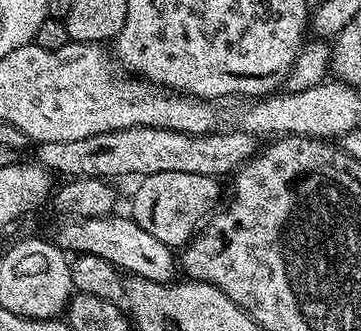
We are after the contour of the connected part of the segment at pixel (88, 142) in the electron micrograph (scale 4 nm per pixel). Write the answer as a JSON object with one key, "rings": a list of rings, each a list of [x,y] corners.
{"rings":[[[121,128],[118,132],[95,134],[75,142],[43,142],[37,144],[36,163],[61,178],[78,176],[137,176],[151,174],[203,174],[214,178],[232,177],[241,165],[246,164],[259,151],[258,137],[250,132],[214,130],[208,136],[192,136],[166,128]]]}

